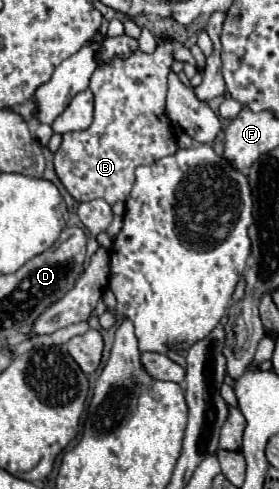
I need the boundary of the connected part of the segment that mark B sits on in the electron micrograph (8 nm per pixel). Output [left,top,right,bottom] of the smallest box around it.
[54,40,178,204]

